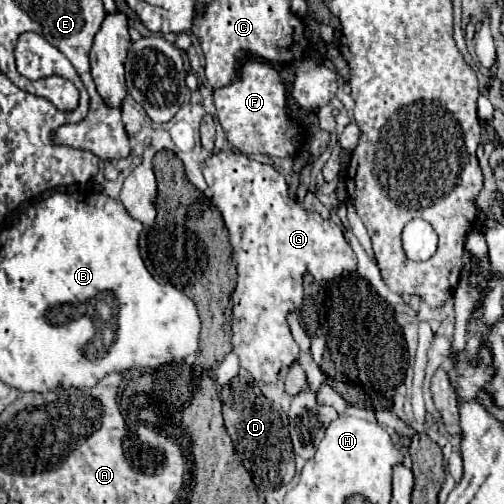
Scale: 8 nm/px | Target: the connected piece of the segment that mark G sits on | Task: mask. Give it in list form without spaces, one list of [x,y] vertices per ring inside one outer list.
[[[220,151],[202,163],[202,173],[214,193],[212,201],[220,209],[230,233],[232,257],[238,263],[238,279],[232,293],[232,351],[238,355],[240,367],[244,367],[254,377],[254,381],[274,383],[278,379],[278,373],[294,363],[300,353],[296,341],[292,339],[286,317],[288,313],[302,307],[302,275],[310,271],[316,279],[329,284],[338,277],[356,271],[356,255],[346,243],[342,229],[334,221],[322,219],[320,213],[304,211],[288,195],[286,179],[272,165],[250,161],[242,153]]]

